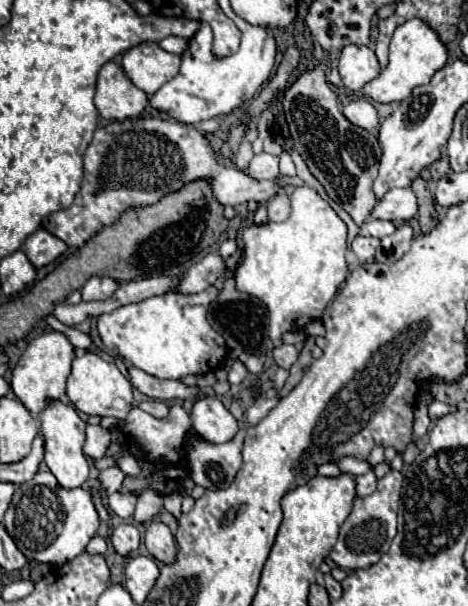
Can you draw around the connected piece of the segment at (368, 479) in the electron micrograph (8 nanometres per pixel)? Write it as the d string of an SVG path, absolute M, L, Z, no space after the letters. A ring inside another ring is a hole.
M372 470L362 474L362 476L356 476L356 492L358 492L358 496L372 494L376 490L376 482L378 482L378 478L376 478L376 474Z

